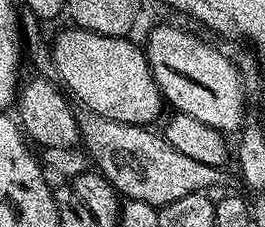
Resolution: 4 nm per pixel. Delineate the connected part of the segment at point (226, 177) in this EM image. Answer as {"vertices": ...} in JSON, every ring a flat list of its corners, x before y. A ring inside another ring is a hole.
{"vertices":[[83,108,77,111,76,122,79,124,81,147,84,152,93,162,95,169,99,170,116,192,127,201,148,203,159,208,182,199,183,196,213,192,216,188,232,190,236,188,236,184,239,185,239,177,233,171,230,173,226,168,201,164,198,160,183,155,170,145,161,133,154,133,150,128,130,125,128,122,110,121,108,117,98,116,94,111]]}

